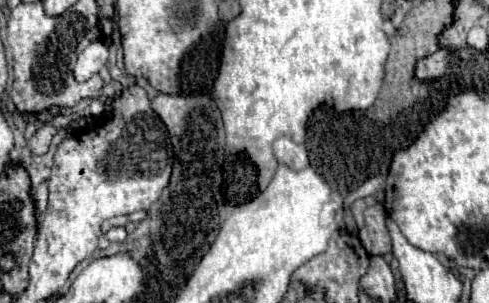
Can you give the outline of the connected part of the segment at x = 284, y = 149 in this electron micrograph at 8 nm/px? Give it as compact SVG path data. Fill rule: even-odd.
M279 136L279 138L275 140L275 144L273 144L273 152L275 152L277 162L287 164L287 166L291 166L293 170L301 170L303 166L309 164L305 144L293 142L289 136Z

